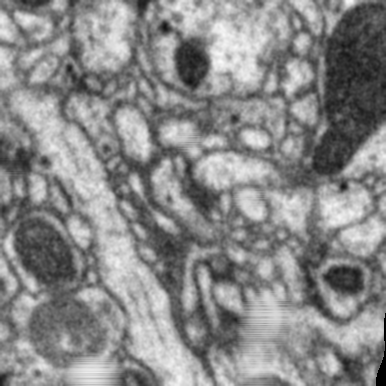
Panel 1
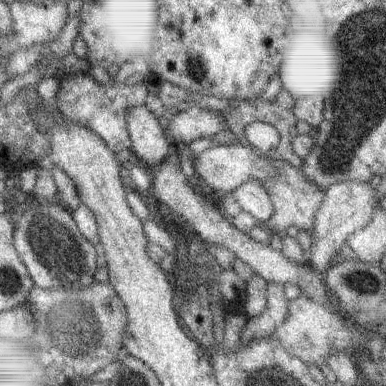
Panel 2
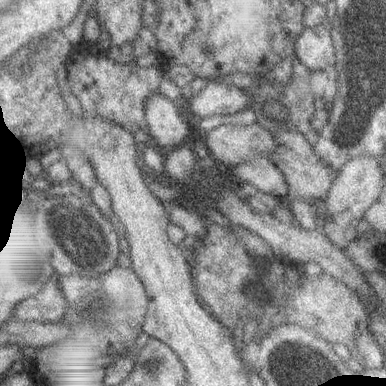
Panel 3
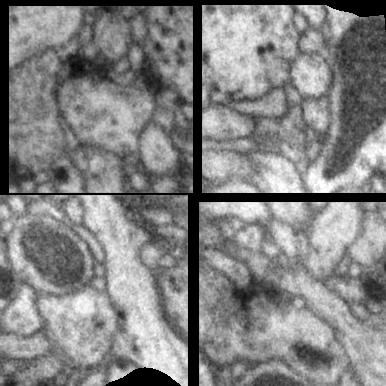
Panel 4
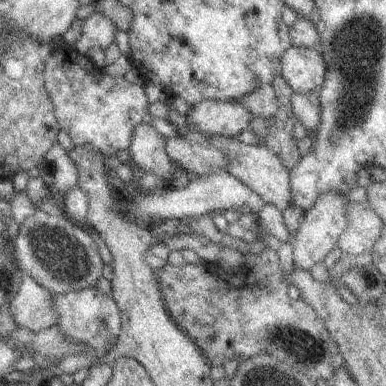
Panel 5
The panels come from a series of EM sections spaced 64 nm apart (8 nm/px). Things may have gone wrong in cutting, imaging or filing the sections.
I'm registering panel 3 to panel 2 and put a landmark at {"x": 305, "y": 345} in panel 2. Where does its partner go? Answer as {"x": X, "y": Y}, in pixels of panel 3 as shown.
{"x": 329, "y": 320}

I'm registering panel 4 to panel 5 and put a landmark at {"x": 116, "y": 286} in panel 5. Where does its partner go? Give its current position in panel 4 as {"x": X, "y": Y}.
{"x": 111, "y": 287}

